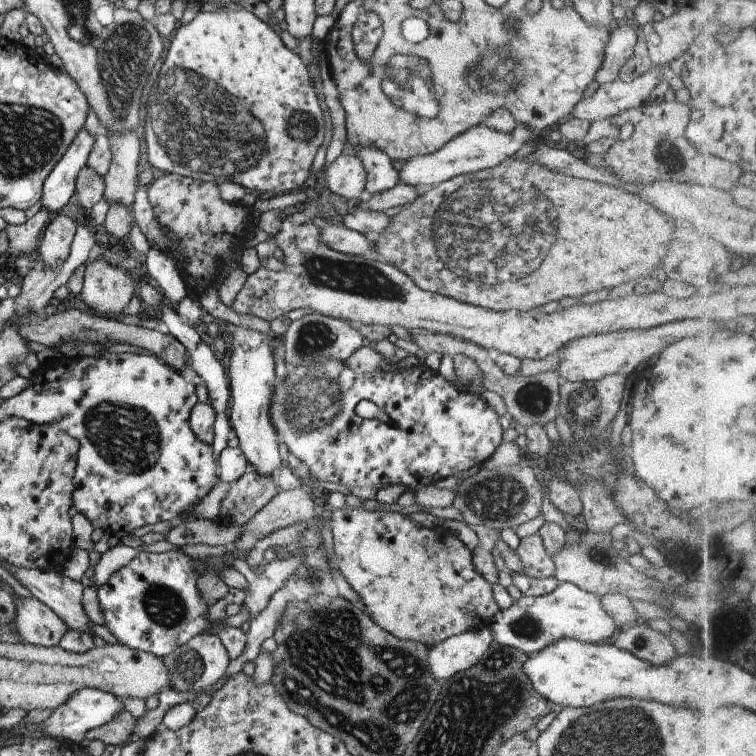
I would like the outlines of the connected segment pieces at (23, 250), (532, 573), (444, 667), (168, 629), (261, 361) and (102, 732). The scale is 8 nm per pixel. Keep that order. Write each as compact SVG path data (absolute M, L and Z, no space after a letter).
M40 208L31 218L17 225L7 225L5 236L7 236L7 253L11 256L36 255L37 243L41 236L41 229L54 214L49 214L45 208Z
M525 534L520 539L520 544L516 548L517 558L521 562L523 576L527 578L547 578L551 577L554 571L554 562L545 552L539 534Z
M487 627L465 630L450 636L437 646L429 647L427 668L439 680L449 678L455 672L473 666L483 656L491 641L492 636Z
M138 549L137 556L127 566L113 572L107 584L96 588L103 624L119 645L161 657L171 654L190 638L215 628L229 660L235 660L243 652L246 634L239 627L223 626L221 621L207 622L209 607L199 596L198 574L191 560L179 549L158 554Z
M230 326L227 331L227 341L231 347L226 367L230 428L235 431L238 447L250 470L254 469L259 476L276 475L281 461L277 452L276 431L269 422L269 398L273 398L273 386L276 385L274 352L271 348L274 337L237 326Z
M123 709L113 720L109 720L97 728L87 730L85 738L87 740L95 738L105 745L119 746L119 744L125 744L129 740L129 734L133 732L135 720L135 717Z

